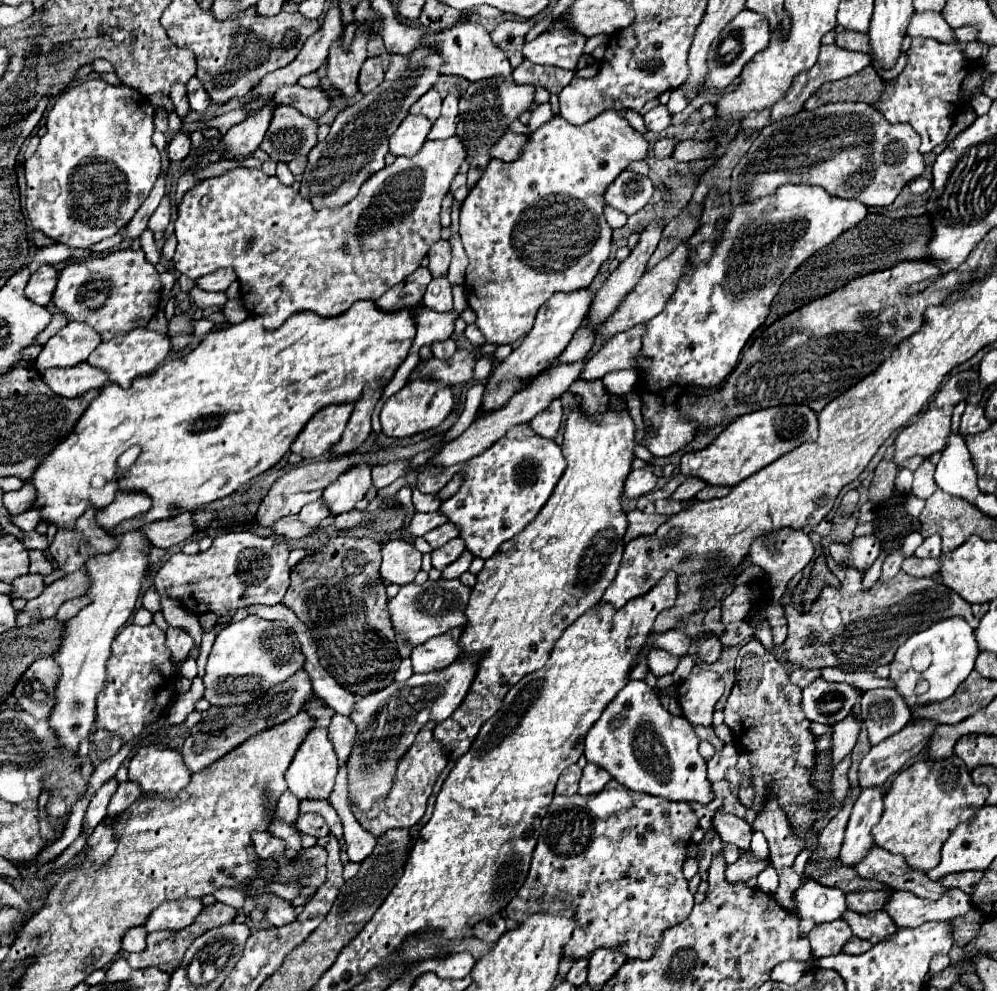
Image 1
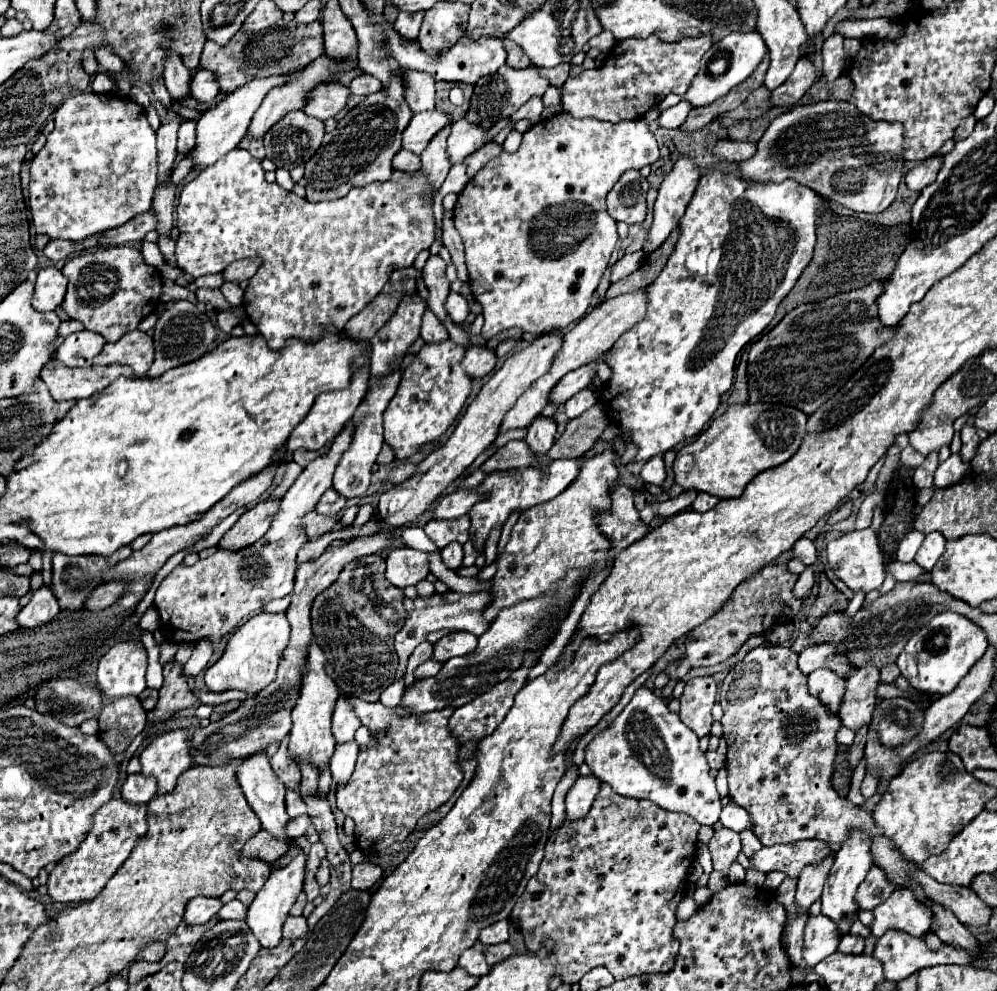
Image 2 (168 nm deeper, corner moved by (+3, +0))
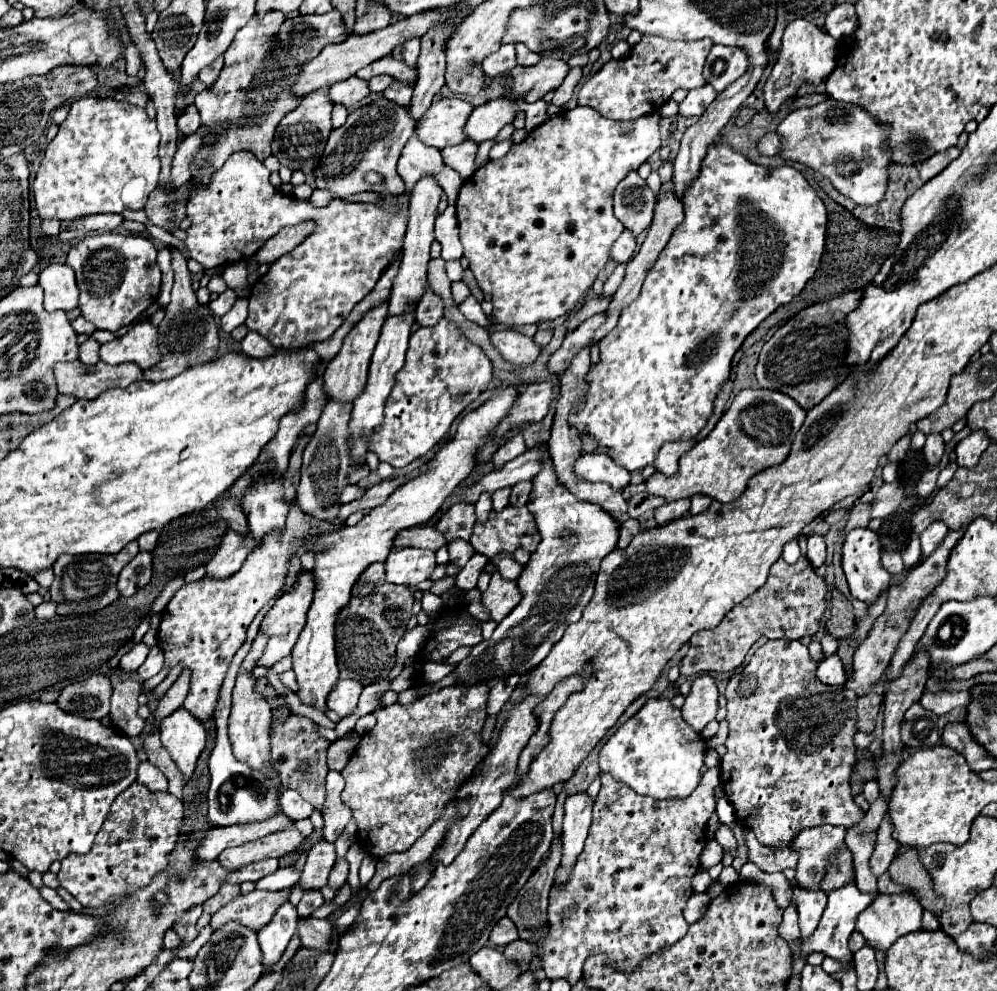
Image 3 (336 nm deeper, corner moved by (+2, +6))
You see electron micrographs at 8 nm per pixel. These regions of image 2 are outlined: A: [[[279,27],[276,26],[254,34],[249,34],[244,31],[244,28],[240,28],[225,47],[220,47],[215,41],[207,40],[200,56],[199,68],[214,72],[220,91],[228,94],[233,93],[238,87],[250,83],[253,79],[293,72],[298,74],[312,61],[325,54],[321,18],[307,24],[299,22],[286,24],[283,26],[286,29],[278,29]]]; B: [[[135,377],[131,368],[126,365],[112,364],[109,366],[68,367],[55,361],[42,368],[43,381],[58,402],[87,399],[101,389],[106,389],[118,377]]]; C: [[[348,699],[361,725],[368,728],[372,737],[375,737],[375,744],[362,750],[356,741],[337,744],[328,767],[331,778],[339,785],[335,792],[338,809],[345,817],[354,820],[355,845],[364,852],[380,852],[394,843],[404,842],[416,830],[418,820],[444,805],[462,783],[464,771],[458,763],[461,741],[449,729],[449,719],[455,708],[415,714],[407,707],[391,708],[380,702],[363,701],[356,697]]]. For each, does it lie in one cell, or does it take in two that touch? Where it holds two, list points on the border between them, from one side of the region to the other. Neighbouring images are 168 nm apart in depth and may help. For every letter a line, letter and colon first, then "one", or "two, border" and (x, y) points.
A: one
B: one
C: two, border (361, 750), (355, 758), (355, 764), (349, 777), (338, 784)

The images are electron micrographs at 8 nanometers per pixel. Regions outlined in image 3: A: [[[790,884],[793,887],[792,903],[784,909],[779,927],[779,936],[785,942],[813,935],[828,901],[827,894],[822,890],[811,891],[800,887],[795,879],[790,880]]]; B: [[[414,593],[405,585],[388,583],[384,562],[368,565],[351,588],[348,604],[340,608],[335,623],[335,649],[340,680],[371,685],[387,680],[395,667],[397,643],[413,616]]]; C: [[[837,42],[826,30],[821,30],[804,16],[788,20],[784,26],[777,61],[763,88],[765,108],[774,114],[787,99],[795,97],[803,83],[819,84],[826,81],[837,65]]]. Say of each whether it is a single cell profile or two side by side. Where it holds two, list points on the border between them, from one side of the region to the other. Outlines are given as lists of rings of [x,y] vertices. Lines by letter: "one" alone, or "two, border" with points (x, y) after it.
A: two, border (792, 902), (796, 907), (797, 924), (803, 937)
B: one
C: one

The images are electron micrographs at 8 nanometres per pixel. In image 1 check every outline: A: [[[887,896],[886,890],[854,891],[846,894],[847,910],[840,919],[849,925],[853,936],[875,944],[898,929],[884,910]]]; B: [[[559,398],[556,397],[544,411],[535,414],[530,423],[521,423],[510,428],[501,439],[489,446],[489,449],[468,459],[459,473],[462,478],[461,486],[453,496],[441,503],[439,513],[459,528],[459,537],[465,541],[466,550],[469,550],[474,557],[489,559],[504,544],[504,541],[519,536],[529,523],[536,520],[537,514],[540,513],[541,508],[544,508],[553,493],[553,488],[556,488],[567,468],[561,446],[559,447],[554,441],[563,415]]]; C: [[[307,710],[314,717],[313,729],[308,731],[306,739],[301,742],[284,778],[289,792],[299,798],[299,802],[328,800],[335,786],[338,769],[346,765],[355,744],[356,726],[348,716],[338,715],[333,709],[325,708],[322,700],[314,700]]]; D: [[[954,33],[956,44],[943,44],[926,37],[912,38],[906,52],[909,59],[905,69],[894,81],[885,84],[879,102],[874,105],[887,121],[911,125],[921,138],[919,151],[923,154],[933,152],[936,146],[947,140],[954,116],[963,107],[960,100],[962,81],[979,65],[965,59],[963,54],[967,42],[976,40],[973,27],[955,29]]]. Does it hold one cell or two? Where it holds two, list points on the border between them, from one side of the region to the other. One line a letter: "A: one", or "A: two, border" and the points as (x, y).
A: two, border (847, 910), (862, 914), (879, 909), (883, 910)
B: two, border (530, 423), (529, 427), (538, 435), (553, 440)
C: two, border (336, 714), (328, 724), (327, 738), (332, 745), (339, 767)
D: one

